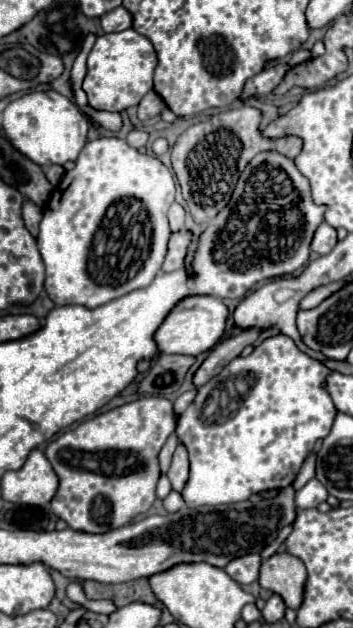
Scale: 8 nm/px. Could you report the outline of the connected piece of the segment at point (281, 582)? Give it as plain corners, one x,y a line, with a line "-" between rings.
273,554
271,558
263,560
259,572
259,584
283,598
283,602
297,610
303,600
303,586
307,580
305,564
289,554

